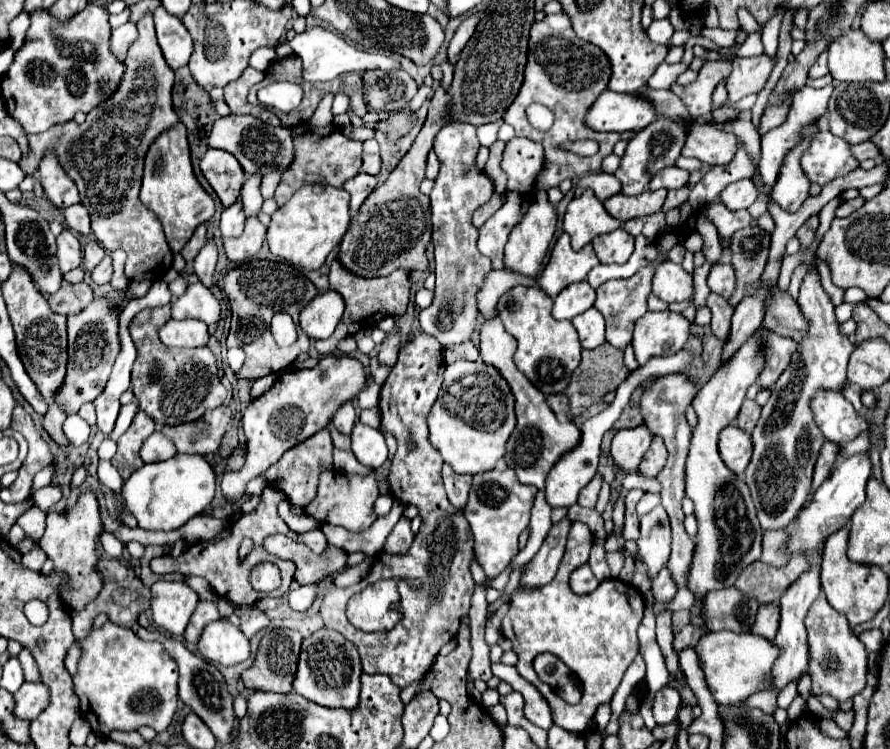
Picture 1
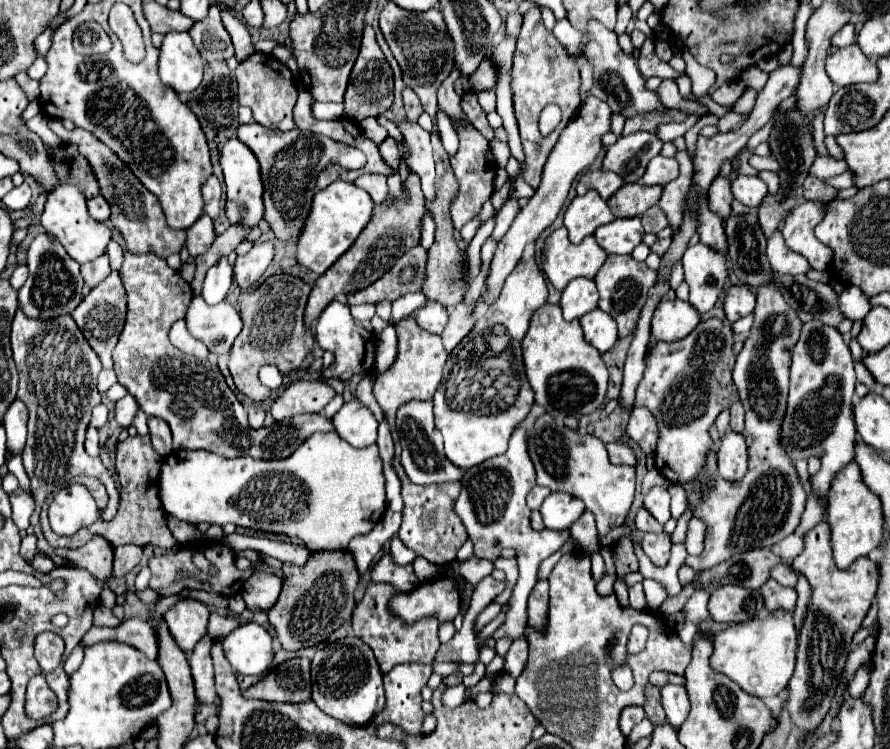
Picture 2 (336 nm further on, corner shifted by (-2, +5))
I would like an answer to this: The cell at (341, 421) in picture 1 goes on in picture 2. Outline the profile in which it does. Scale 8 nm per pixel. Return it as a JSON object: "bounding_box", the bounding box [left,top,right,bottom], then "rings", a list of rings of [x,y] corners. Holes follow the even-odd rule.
{"bounding_box":[315,300,373,380],"rings":[[[333,300],[319,316],[317,326],[315,326],[315,338],[317,344],[323,350],[331,350],[335,352],[335,360],[333,364],[323,370],[323,378],[339,378],[339,380],[349,380],[353,374],[361,374],[371,370],[373,366],[373,342],[369,342],[369,356],[365,356],[365,338],[363,338],[363,328],[353,320],[353,316],[349,314],[349,306],[341,304],[337,300]],[[373,354],[373,356],[371,356]]]}

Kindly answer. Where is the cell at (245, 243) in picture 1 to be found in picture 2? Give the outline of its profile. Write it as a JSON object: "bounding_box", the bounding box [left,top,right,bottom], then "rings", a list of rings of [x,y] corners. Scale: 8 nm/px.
{"bounding_box":[233,240,275,290],"rings":[[[273,240],[255,242],[247,254],[237,256],[237,260],[235,260],[235,274],[233,276],[235,276],[237,284],[243,290],[255,286],[261,280],[267,266],[271,264],[273,256],[275,256],[275,242]]]}

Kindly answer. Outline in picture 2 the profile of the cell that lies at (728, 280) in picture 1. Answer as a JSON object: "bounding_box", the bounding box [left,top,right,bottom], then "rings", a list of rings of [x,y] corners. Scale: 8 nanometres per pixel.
{"bounding_box":[725,284,755,322],"rings":[[[733,284],[725,294],[725,316],[729,322],[735,322],[741,316],[747,316],[755,308],[755,294],[749,286],[737,286]]]}

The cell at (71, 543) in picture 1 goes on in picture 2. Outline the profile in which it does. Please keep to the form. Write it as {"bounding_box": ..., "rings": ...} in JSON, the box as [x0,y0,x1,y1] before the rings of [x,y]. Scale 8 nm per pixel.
{"bounding_box":[11,308,119,582],"rings":[[[21,308],[13,318],[11,328],[11,348],[13,358],[19,370],[19,394],[29,408],[29,434],[27,446],[23,450],[23,466],[31,478],[35,512],[31,516],[31,524],[39,538],[37,548],[43,554],[59,554],[69,562],[85,568],[99,582],[113,578],[113,546],[99,534],[93,536],[83,548],[53,548],[41,530],[39,512],[45,498],[59,486],[67,484],[73,476],[95,476],[109,496],[108,504],[103,513],[113,510],[116,513],[119,506],[119,492],[115,488],[115,480],[109,470],[101,464],[99,458],[91,458],[85,448],[85,430],[89,426],[91,410],[101,402],[101,394],[97,392],[97,374],[101,372],[99,358],[83,338],[81,330],[73,322],[69,314],[41,320],[29,318]]]}

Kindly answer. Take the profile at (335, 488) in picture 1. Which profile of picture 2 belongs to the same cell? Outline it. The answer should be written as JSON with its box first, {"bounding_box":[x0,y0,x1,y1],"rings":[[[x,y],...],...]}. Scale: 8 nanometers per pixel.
{"bounding_box":[159,430,387,552],"rings":[[[335,430],[327,432],[327,434],[313,434],[311,438],[307,438],[287,460],[251,460],[251,458],[221,458],[215,456],[207,450],[175,450],[171,452],[171,456],[167,456],[161,464],[161,474],[159,474],[159,500],[163,510],[169,516],[175,516],[177,520],[189,522],[189,524],[199,524],[199,522],[209,522],[209,524],[227,524],[233,522],[237,526],[245,526],[245,528],[253,528],[253,530],[265,530],[265,532],[277,532],[277,534],[287,534],[295,540],[299,540],[301,544],[305,544],[309,550],[317,552],[317,550],[345,550],[349,540],[359,536],[359,534],[367,534],[371,532],[371,528],[381,520],[387,502],[385,502],[385,476],[383,476],[383,462],[379,464],[379,452],[373,446],[367,448],[353,448],[351,444],[347,444]]]}

